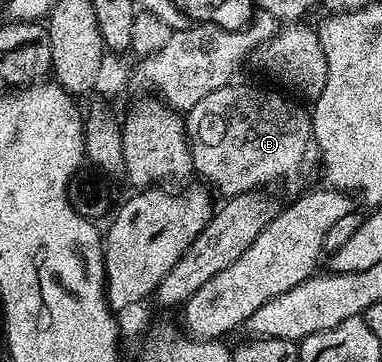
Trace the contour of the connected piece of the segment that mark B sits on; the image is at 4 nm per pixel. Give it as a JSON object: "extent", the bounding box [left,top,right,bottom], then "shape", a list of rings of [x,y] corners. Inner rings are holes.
{"extent":[186,82,312,198],"shape":[[[229,82],[221,86],[218,90],[214,90],[214,94],[206,94],[206,98],[202,98],[202,102],[198,102],[198,106],[194,106],[188,113],[186,113],[186,131],[188,134],[188,149],[192,152],[192,170],[193,173],[198,177],[199,175],[201,176],[203,183],[207,185],[209,189],[215,190],[217,193],[218,191],[221,192],[221,197],[227,198],[229,196],[236,196],[239,192],[254,192],[257,190],[264,190],[267,189],[269,186],[267,184],[276,184],[279,182],[280,179],[283,178],[283,176],[292,176],[295,174],[296,171],[299,170],[300,168],[300,163],[303,162],[304,160],[304,155],[307,154],[308,152],[308,144],[310,148],[310,141],[312,140],[312,118],[309,112],[309,109],[307,107],[303,108],[302,105],[300,104],[295,104],[300,103],[297,102],[295,99],[292,100],[287,100],[286,97],[283,96],[285,93],[283,91],[280,92],[271,92],[270,89],[268,88],[255,88],[254,85],[252,84],[236,84],[237,82]]]}

